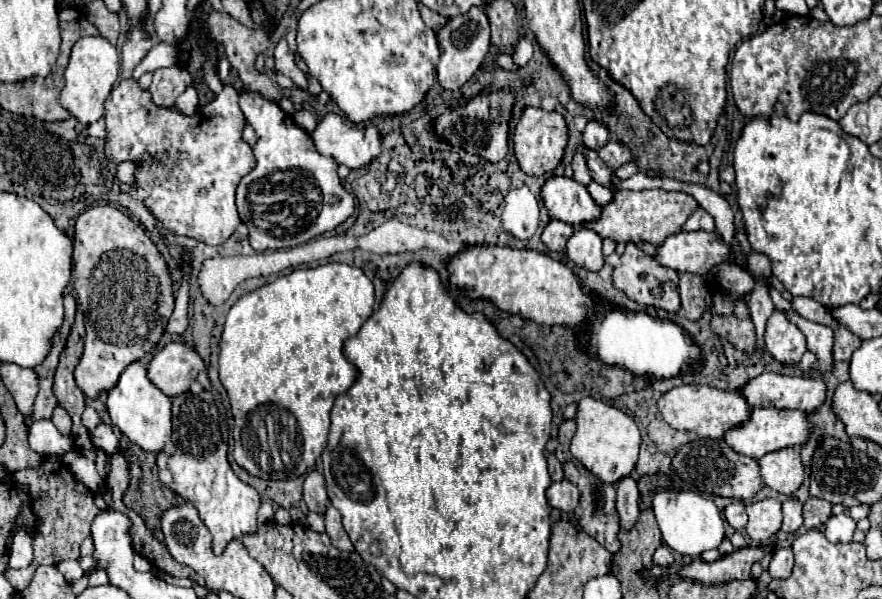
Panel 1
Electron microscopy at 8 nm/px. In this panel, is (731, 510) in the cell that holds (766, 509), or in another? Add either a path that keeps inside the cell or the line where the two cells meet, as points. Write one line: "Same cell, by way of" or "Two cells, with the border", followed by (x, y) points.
Two cells, with the border (745, 505), (745, 512), (748, 514), (749, 517), (748, 524), (746, 525), (745, 529)

